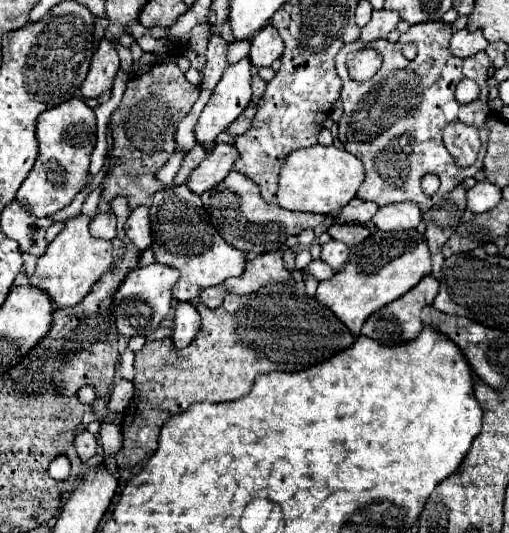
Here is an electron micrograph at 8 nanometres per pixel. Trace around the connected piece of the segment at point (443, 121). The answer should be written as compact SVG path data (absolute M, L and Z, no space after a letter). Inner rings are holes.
M426 21L412 25L406 33L400 35L396 43L388 43L384 39L372 41L372 47L384 57L384 63L378 69L378 73L364 83L352 81L344 65L344 57L350 51L352 43L344 45L336 55L336 71L344 81L340 95L344 103L344 113L338 121L338 139L344 145L344 149L356 155L366 167L366 179L358 191L360 199L374 201L378 207L400 201L414 201L424 213L432 209L442 195L458 187L466 177L474 177L476 171L482 169L482 159L486 155L488 141L486 121L492 115L486 103L490 93L486 79L492 61L484 51L466 59L454 57L450 53L450 35L450 23ZM406 41L416 43L418 47L418 55L414 61L408 61L402 55L402 47ZM462 79L472 79L480 85L478 101L470 105L462 105L456 101L454 91ZM452 121L462 121L480 129L482 149L478 153L476 163L466 169L454 165L454 159L442 143L442 131ZM428 173L440 177L440 189L432 197L426 195L420 187L420 179Z

